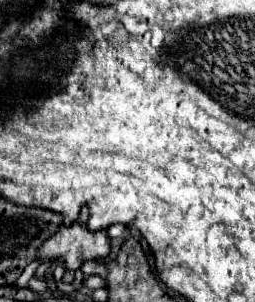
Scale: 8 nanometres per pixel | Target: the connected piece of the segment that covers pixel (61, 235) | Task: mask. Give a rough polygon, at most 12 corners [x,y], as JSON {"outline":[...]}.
{"outline":[[86,207],[60,227],[36,259],[76,271],[110,253],[106,231],[86,229]]}

